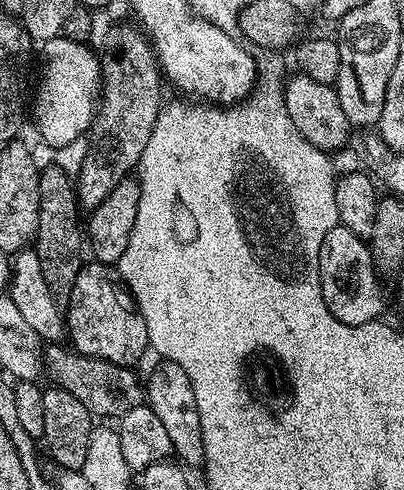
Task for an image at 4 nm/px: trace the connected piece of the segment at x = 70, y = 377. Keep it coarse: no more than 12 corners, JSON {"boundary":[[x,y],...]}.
{"boundary":[[44,348],[44,368],[93,418],[119,419],[145,400],[131,368]]}

